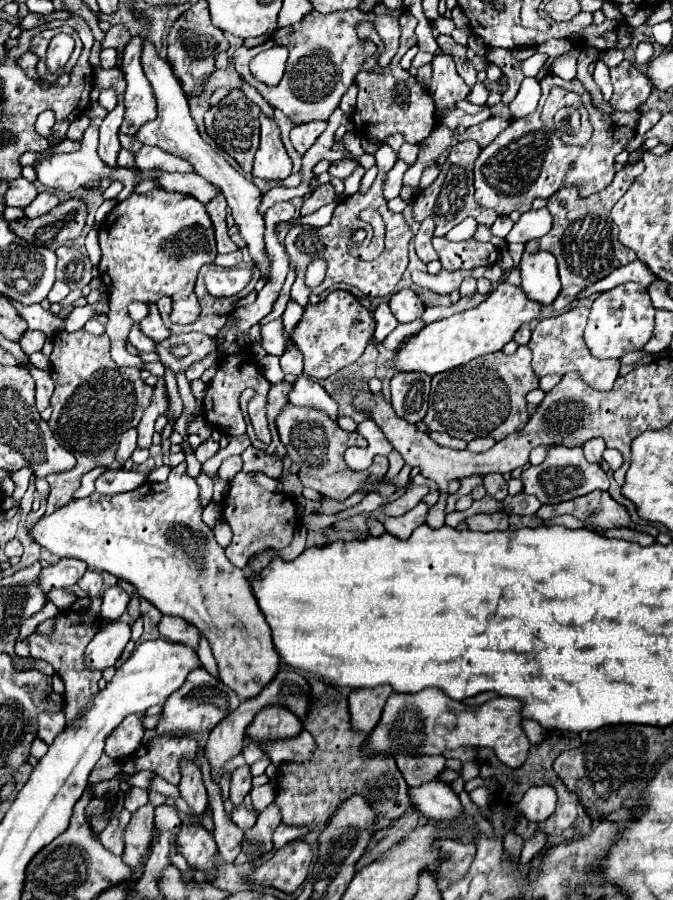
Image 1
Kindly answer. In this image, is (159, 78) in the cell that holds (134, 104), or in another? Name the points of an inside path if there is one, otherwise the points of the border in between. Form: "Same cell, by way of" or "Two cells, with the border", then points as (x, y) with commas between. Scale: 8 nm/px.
Two cells, with the border (135, 136), (137, 129), (140, 129), (141, 125), (146, 124), (147, 121), (153, 120), (157, 116), (156, 99), (141, 65), (142, 44), (148, 37)

